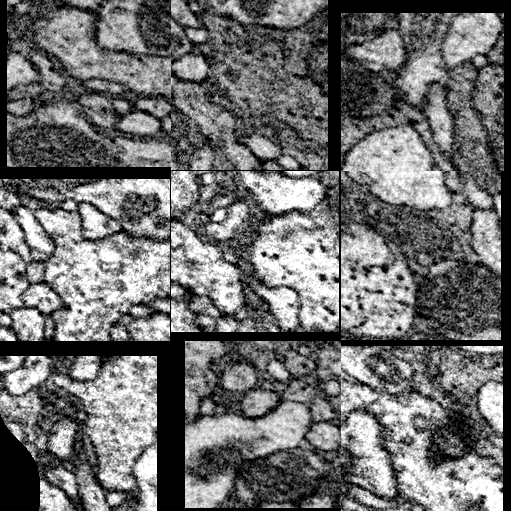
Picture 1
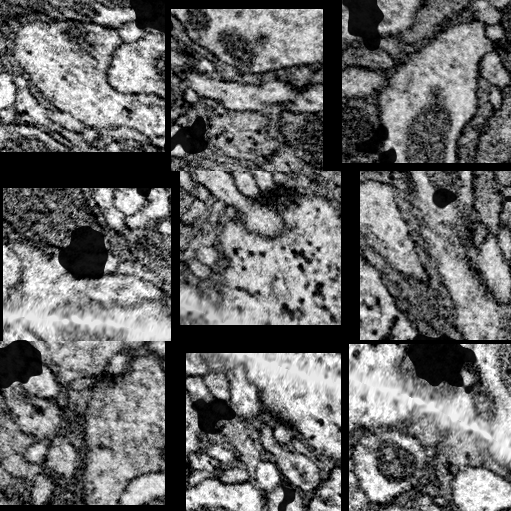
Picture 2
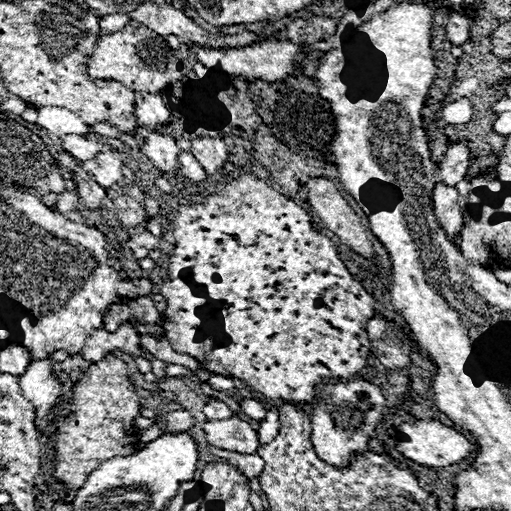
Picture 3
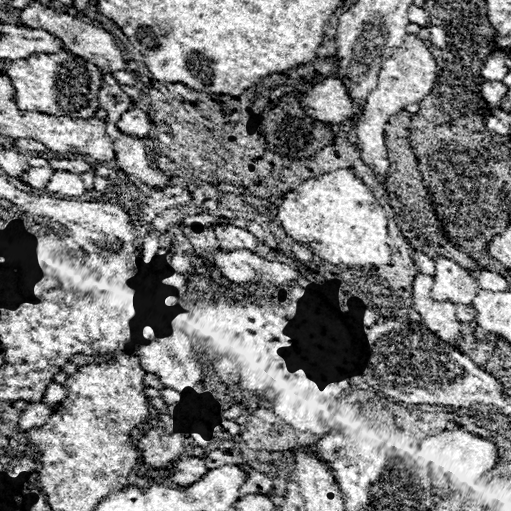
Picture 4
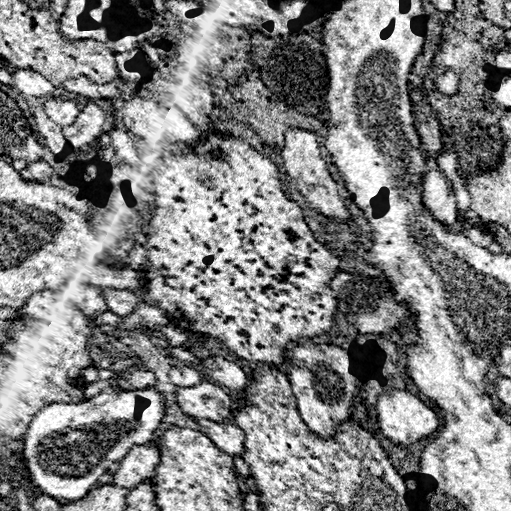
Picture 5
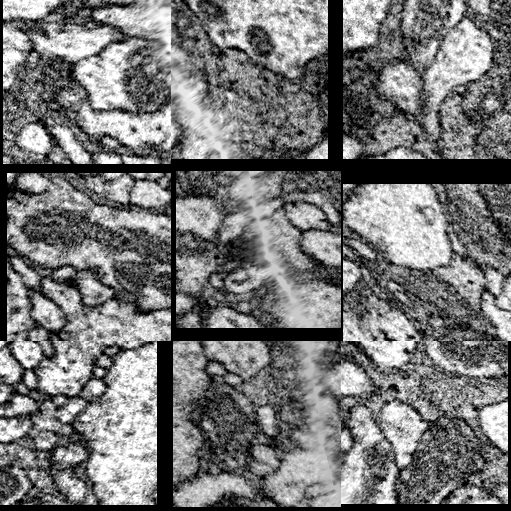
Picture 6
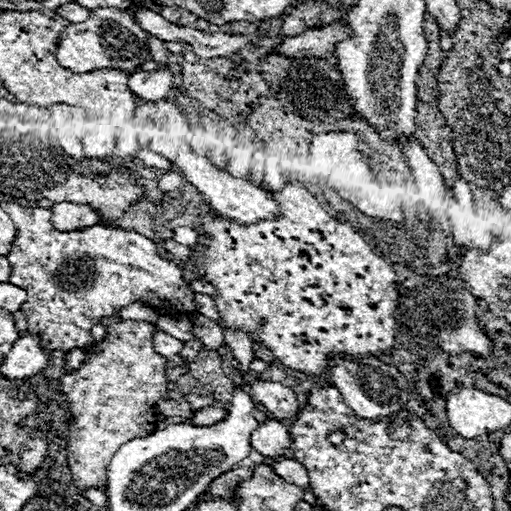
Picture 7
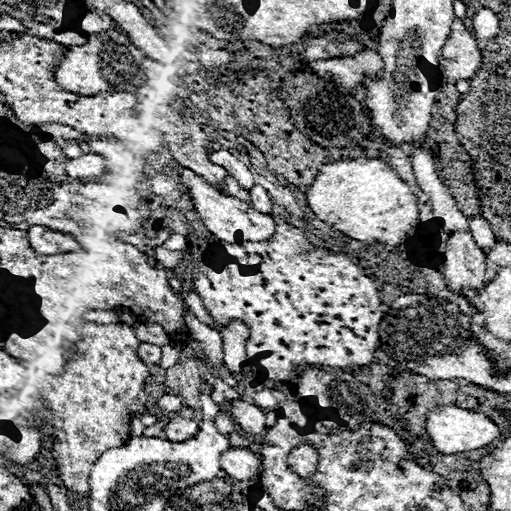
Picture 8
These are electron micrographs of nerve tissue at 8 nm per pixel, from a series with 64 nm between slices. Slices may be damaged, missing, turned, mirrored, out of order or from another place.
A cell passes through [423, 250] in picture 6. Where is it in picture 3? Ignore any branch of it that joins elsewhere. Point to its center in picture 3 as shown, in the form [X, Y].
[326, 202]

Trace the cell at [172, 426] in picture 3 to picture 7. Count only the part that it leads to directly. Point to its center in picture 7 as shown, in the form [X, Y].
[209, 415]

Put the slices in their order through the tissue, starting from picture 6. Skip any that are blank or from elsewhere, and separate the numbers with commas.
6, 4, 1, 8, 7, 2, 5, 3

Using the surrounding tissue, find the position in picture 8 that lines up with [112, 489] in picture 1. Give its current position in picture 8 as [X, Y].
[75, 490]

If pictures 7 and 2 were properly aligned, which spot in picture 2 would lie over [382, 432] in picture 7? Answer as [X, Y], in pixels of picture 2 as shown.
[389, 505]

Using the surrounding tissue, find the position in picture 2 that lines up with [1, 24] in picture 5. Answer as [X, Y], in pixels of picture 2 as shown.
[53, 78]

